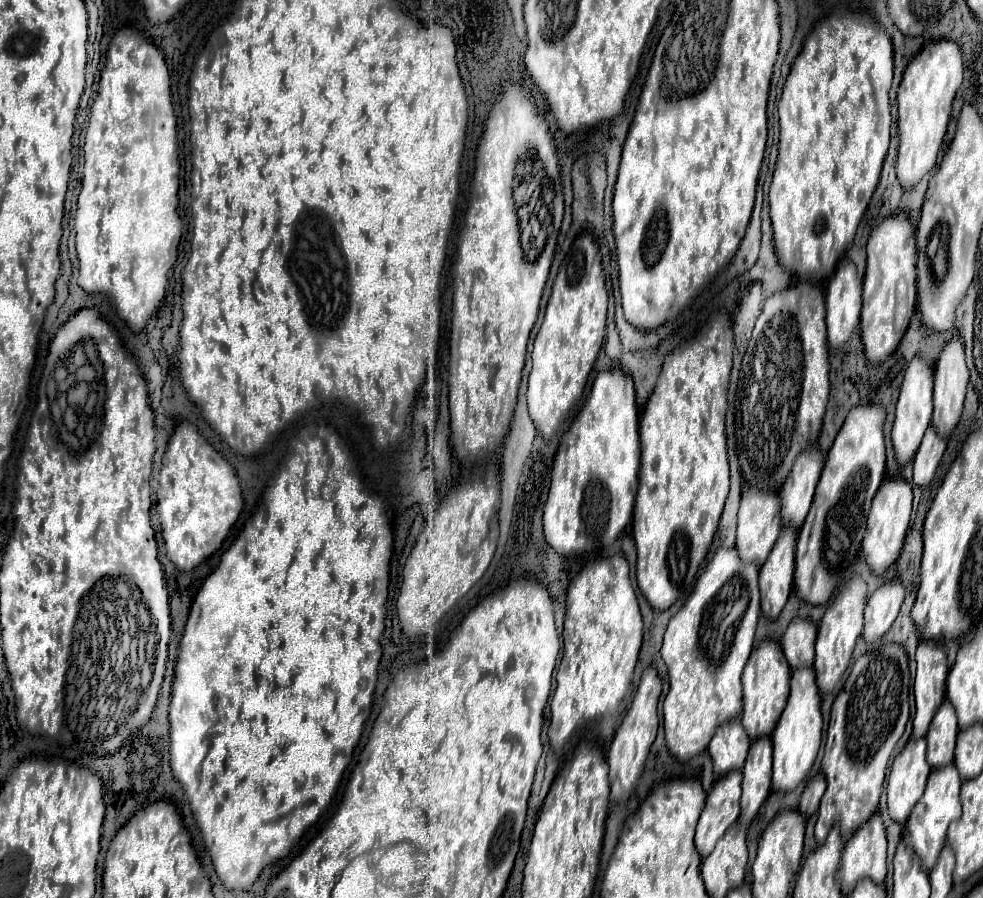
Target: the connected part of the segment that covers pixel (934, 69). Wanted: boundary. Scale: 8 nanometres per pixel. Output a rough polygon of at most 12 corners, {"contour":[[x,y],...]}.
{"contour":[[951,40],[925,44],[897,92],[897,178],[933,166],[963,80]]}

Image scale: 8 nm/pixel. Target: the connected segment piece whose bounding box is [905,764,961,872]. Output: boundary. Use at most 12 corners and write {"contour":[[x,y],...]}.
{"contour":[[955,764],[933,768],[905,824],[927,872],[961,816]]}

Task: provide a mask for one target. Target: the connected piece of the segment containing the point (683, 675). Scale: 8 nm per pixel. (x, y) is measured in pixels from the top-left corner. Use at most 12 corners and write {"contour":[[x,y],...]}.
{"contour":[[719,548],[669,620],[665,742],[685,762],[741,712],[759,600]]}

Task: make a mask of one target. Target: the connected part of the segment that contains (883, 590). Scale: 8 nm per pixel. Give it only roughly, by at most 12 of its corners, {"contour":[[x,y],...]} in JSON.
{"contour":[[885,580],[867,600],[863,636],[879,640],[905,598],[901,580]]}

